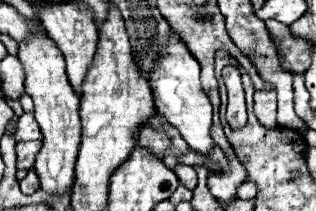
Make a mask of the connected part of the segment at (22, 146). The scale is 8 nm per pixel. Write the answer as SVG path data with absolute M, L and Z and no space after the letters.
M30 140L30 142L18 142L16 144L16 154L18 154L18 168L26 168L30 170L34 164L36 154L42 148L42 140Z

